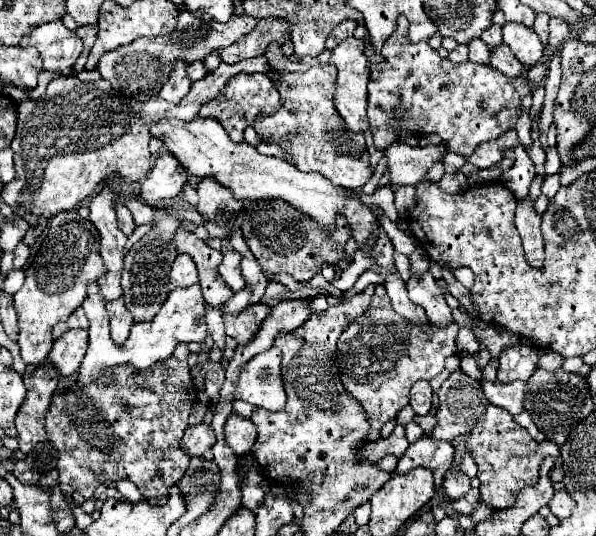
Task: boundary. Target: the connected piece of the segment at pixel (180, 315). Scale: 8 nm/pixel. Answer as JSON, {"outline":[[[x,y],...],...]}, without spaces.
{"outline":[[[96,283],[88,285],[88,297],[82,303],[82,309],[86,311],[86,317],[90,321],[88,335],[90,335],[90,347],[88,353],[78,369],[74,385],[68,385],[62,393],[74,391],[74,387],[84,387],[90,383],[98,383],[100,387],[106,387],[112,383],[112,377],[108,377],[108,371],[118,367],[118,365],[128,365],[136,371],[144,371],[158,363],[160,359],[166,359],[172,355],[174,347],[182,341],[204,341],[206,337],[206,323],[204,323],[204,297],[200,287],[188,287],[188,289],[174,289],[156,317],[152,321],[140,321],[134,323],[134,331],[130,331],[130,337],[126,339],[124,345],[116,345],[110,337],[110,325],[108,325],[108,313],[104,309],[104,301],[100,297],[100,289]]]}

